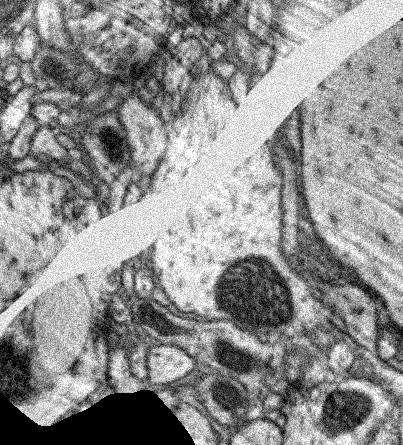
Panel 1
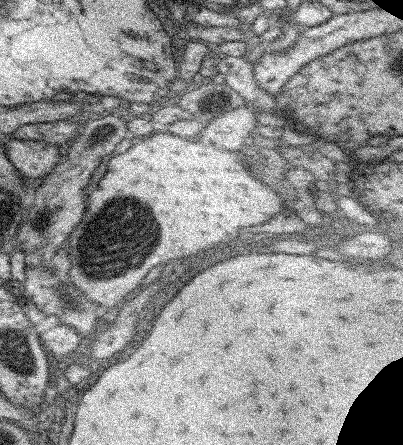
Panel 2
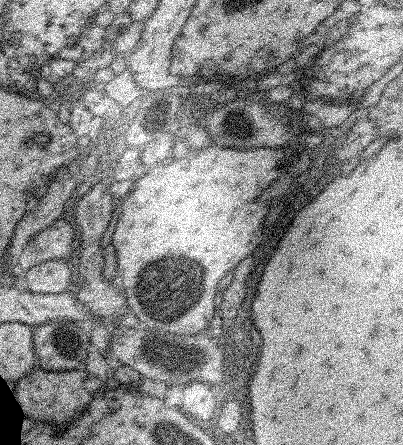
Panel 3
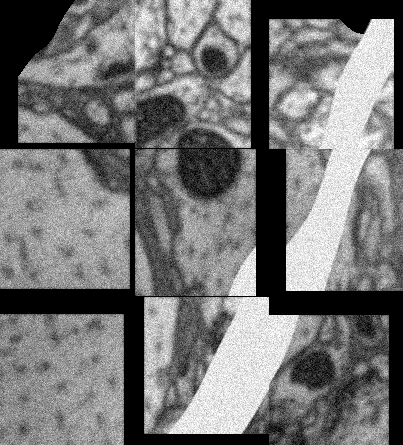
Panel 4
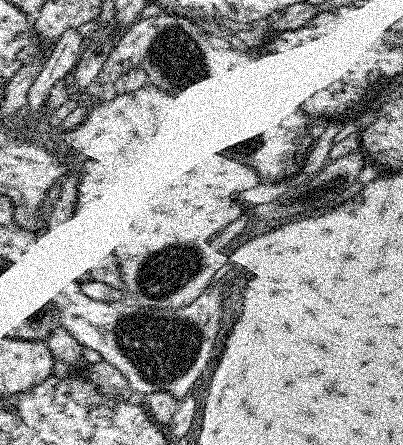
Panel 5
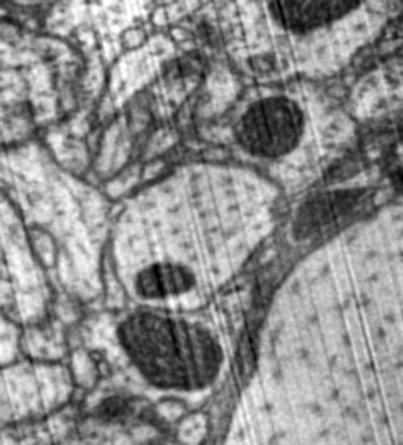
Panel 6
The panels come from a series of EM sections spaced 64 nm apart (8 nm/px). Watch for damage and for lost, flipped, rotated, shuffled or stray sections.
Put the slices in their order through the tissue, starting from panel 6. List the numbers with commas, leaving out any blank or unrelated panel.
6, 5, 4, 3, 2, 1

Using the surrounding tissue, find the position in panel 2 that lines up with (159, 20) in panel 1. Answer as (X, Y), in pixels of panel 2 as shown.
(344, 127)

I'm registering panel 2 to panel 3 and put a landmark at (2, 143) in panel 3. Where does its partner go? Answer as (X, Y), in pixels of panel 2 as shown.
(110, 41)

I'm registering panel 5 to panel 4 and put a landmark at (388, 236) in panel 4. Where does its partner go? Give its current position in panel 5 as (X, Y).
(60, 92)

